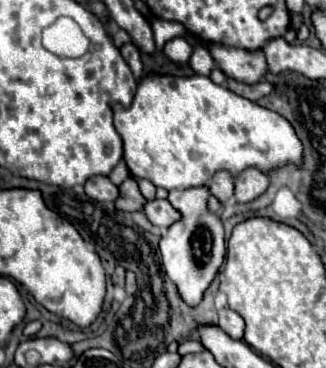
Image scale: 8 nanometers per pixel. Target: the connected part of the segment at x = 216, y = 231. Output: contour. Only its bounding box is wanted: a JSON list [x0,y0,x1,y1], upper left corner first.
[160,186,226,308]

